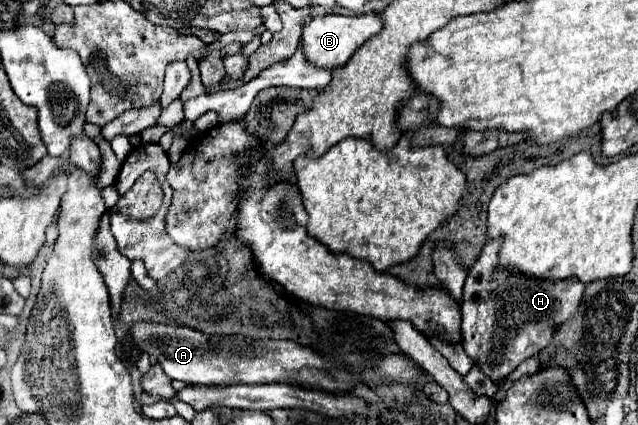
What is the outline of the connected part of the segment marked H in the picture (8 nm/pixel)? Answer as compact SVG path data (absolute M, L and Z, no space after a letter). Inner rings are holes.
M499 236L481 248L475 264L467 272L461 308L463 348L493 382L509 376L523 360L539 354L551 342L557 328L577 314L587 286L573 278L553 282L499 268L497 256L501 246L503 238Z

